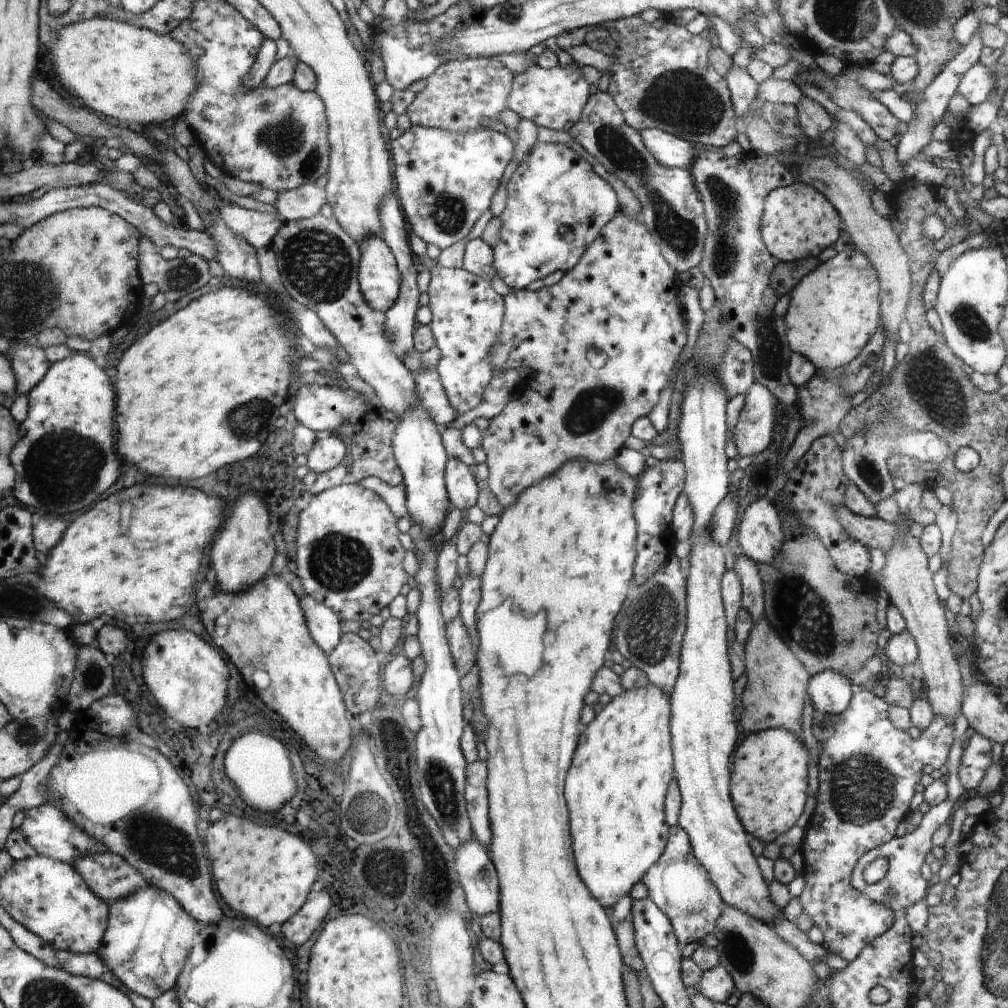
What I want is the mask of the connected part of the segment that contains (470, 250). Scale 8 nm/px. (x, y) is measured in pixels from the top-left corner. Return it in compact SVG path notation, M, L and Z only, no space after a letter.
M481 238L472 239L466 243L463 254L464 270L491 282L497 276L493 262L493 247L489 243L484 242Z

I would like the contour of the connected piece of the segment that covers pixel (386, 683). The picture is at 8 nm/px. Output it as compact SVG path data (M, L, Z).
M402 653L391 658L388 657L384 663L384 673L381 675L383 689L392 696L394 694L406 694L415 681L412 663Z

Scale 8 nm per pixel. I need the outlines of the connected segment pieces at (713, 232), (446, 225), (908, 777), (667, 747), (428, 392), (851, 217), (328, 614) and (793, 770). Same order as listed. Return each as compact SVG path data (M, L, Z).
M702 147L700 157L690 166L691 174L699 197L703 201L708 232L703 244L703 257L699 268L715 292L716 304L720 306L722 318L729 323L731 336L742 346L748 347L753 354L753 362L758 362L758 383L767 386L783 405L789 405L796 400L796 386L786 388L790 384L786 374L786 356L782 344L778 340L774 328L772 310L764 304L762 293L772 284L773 270L780 261L770 254L761 234L761 218L764 216L765 198L778 187L785 187L794 183L792 173L776 159L776 156L761 153L756 149L738 153L732 157L724 156L720 149Z
M411 125L399 138L394 139L390 146L393 146L394 170L397 177L395 194L408 228L426 244L434 244L440 250L460 242L470 232L474 222L484 214L484 210L488 210L490 198L496 194L504 170L515 153L512 142L504 133L490 128L453 133L434 127Z
M869 687L857 688L852 704L838 724L828 725L822 736L823 753L819 756L819 790L816 796L815 813L822 816L818 825L810 825L800 853L803 858L803 878L805 886L798 900L803 912L812 918L814 925L820 928L824 936L820 944L829 953L837 954L846 962L852 962L870 941L876 940L885 930L893 925L893 910L882 903L870 900L864 892L856 890L851 884L852 872L857 862L868 853L877 849L880 844L893 840L900 820L904 820L910 798L914 796L914 786L920 782L922 768L931 764L939 769L947 763L948 752L954 742L954 725L946 718L936 715L930 726L921 731L918 739L910 738L907 732L892 726L889 716L889 704L874 695Z
M648 683L639 689L630 689L611 698L611 701L603 706L600 713L596 713L594 719L586 726L582 733L582 746L578 747L578 758L574 758L574 770L570 770L570 782L566 782L566 798L570 798L570 826L574 826L574 852L578 854L578 870L582 872L582 878L586 878L585 885L602 906L612 906L621 896L629 896L630 889L636 882L642 881L646 872L657 864L662 853L665 852L669 842L668 824L665 822L665 797L666 788L674 783L673 778L673 749L672 732L669 730L669 722L672 720L672 699L666 691L658 685Z
M422 366L422 369L413 374L417 383L418 396L424 403L430 418L438 426L449 426L459 415L449 405L438 371L435 368L426 369Z
M831 156L812 157L812 160L802 168L801 182L813 186L835 207L846 223L846 230L850 234L852 245L869 258L877 269L881 287L881 318L885 341L896 345L900 342L898 330L905 320L905 310L911 291L911 270L909 258L900 244L899 236L893 229L890 216L883 217L874 211L870 201L871 195L867 193L852 175L836 163Z
M302 595L300 601L314 642L325 650L326 654L332 652L344 633L339 616L313 596Z
M784 729L748 733L738 746L738 754L734 754L734 762L738 762L738 770L731 770L731 774L734 774L733 802L738 802L738 810L742 810L742 822L746 822L746 830L766 843L776 840L778 834L788 833L804 812L808 798L808 752L804 744L794 736L794 732Z

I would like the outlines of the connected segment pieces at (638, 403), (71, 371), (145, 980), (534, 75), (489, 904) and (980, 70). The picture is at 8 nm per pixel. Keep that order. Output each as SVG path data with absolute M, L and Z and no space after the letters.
M618 214L610 226L606 226L606 234L598 238L598 242L593 242L581 261L574 265L572 269L566 271L562 279L555 285L542 287L537 291L528 289L511 290L505 297L504 324L501 326L501 341L497 344L497 349L491 354L491 363L494 366L495 375L504 369L519 369L528 367L535 373L534 380L526 380L525 384L516 389L516 395L498 416L489 420L489 425L483 432L481 447L486 453L485 463L489 468L487 486L494 493L494 496L501 502L503 508L509 508L518 502L520 494L526 489L538 484L562 468L566 461L590 461L601 463L614 458L622 448L624 441L632 433L632 428L641 417L647 417L652 408L660 400L662 388L668 384L668 378L672 374L672 368L680 359L680 352L686 344L686 322L680 312L680 302L678 302L678 288L674 288L673 266L664 258L661 247L654 241L650 230L644 223L637 219L631 219L629 215Z
M75 352L71 357L62 359L54 363L53 369L49 370L45 381L37 386L32 393L28 394L30 398L30 409L28 418L21 425L20 440L16 448L11 454L12 462L16 467L18 482L16 483L13 494L24 504L24 506L62 506L62 504L72 504L82 500L82 476L84 476L84 492L86 492L86 510L90 510L92 506L96 506L96 502L104 496L104 492L116 484L116 480L120 480L122 476L122 462L118 458L118 450L116 450L116 438L114 438L114 426L116 426L116 390L114 384L108 376L108 372L104 369L103 362L94 359L88 352Z
M152 884L134 898L112 904L111 913L109 929L98 954L135 993L155 1001L170 992L178 984L206 924L195 919L174 895Z
M573 62L571 68L556 65L551 69L543 69L534 63L526 67L516 75L508 98L508 109L544 129L569 131L578 122L591 95L590 86L582 78L578 65Z
M474 836L455 851L456 872L464 890L468 913L478 917L498 913L500 908L500 887L497 870L488 849Z
M980 61L965 72L958 85L957 94L974 106L986 101L994 88L996 88L994 75L986 66L986 61Z

